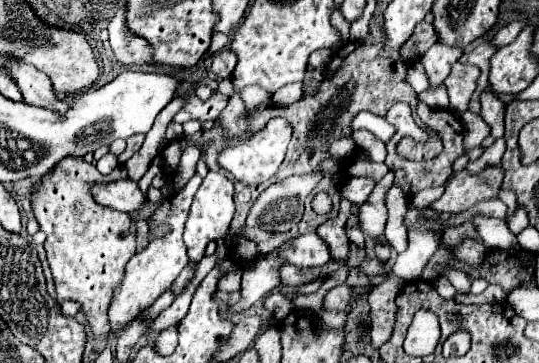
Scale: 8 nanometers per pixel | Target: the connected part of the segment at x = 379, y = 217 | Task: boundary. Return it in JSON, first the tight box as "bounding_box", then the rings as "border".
{"bounding_box":[358,167,394,239],"border":[[[390,167],[388,175],[374,187],[368,203],[364,203],[360,207],[360,215],[358,215],[360,217],[360,229],[372,239],[380,239],[384,233],[384,225],[386,225],[386,217],[388,217],[384,195],[390,189],[392,181],[394,181],[394,169]]]}

